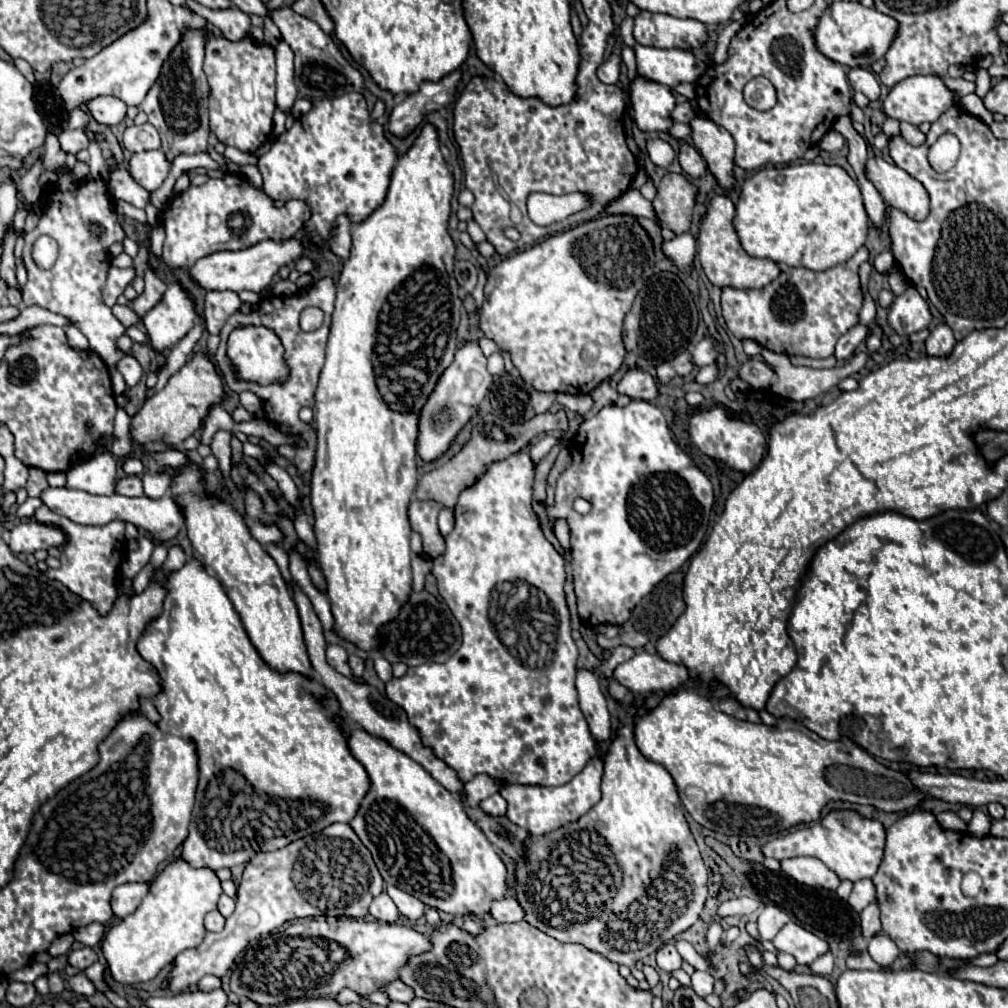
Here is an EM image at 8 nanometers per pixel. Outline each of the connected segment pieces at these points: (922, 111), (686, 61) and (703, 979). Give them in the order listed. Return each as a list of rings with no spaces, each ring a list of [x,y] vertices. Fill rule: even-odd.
[[[922,75],[922,77],[908,77],[906,81],[894,85],[882,103],[882,111],[886,117],[920,125],[924,121],[934,123],[940,117],[940,113],[950,105],[954,105],[954,95],[950,89],[946,89],[942,79],[938,79],[936,75]]]
[[[624,17],[620,25],[622,39],[628,47],[636,53],[638,73],[642,77],[648,77],[662,85],[678,85],[678,83],[694,83],[698,75],[704,73],[706,63],[696,59],[692,51],[688,49],[658,49],[658,47],[646,47],[640,43],[634,43],[632,37],[632,23],[630,17]]]
[[[694,971],[692,973],[692,989],[700,995],[700,997],[706,997],[712,993],[712,987],[714,987],[714,979],[708,971]]]

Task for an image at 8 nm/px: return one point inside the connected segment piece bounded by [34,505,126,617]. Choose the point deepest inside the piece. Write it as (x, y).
(90, 558)

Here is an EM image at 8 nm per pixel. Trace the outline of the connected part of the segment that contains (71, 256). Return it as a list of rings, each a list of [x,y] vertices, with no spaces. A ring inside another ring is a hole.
[[[98,178],[82,180],[70,191],[62,191],[62,189],[46,191],[42,195],[42,203],[44,203],[42,215],[40,215],[36,229],[32,229],[24,235],[24,255],[22,257],[24,257],[26,271],[28,271],[28,281],[20,289],[22,303],[24,305],[40,305],[52,313],[64,315],[70,321],[70,325],[78,327],[88,337],[90,351],[98,353],[104,359],[104,363],[110,371],[114,395],[122,395],[126,389],[126,383],[116,367],[118,367],[118,361],[124,357],[124,351],[120,351],[116,341],[122,335],[126,335],[126,327],[112,315],[111,308],[106,307],[100,297],[100,289],[102,289],[102,285],[108,277],[108,269],[110,269],[108,249],[112,243],[118,243],[126,237],[124,229],[120,227],[118,217],[116,217],[114,199],[108,191],[106,181]],[[92,221],[104,225],[106,233],[102,237],[92,237],[90,231],[86,229],[86,225]],[[38,235],[50,235],[60,245],[58,261],[48,271],[32,265],[30,249]]]

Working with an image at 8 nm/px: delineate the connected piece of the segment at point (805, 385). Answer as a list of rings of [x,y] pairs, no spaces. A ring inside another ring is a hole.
[[[762,349],[762,357],[766,363],[772,365],[778,381],[770,387],[772,393],[784,397],[784,399],[790,399],[790,401],[808,401],[808,399],[814,399],[822,393],[826,393],[828,389],[836,387],[844,377],[850,377],[850,375],[856,375],[864,365],[866,365],[866,359],[868,355],[866,353],[854,353],[846,363],[840,363],[832,369],[812,369],[812,367],[798,367],[798,365],[792,365],[788,355],[780,355],[780,353],[774,353],[770,349]]]

